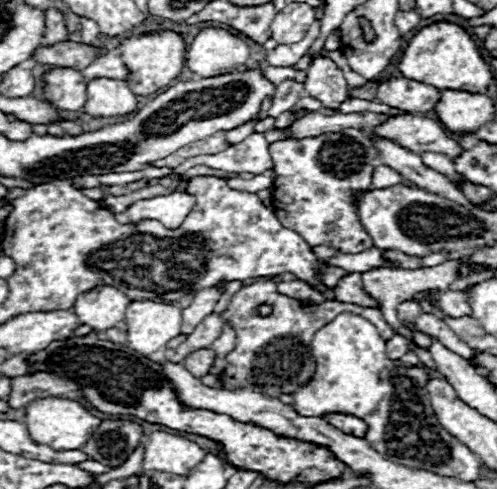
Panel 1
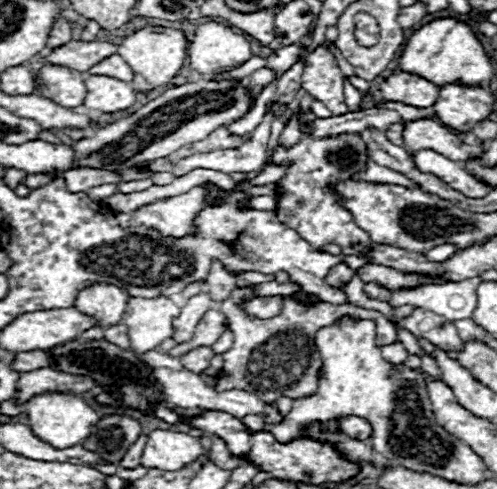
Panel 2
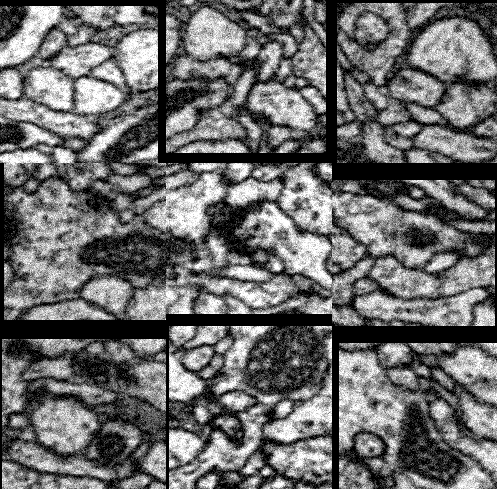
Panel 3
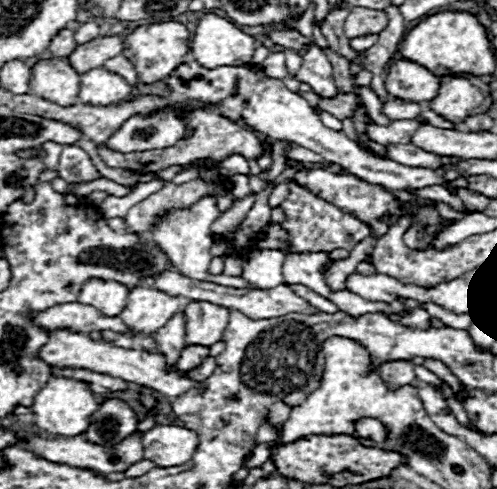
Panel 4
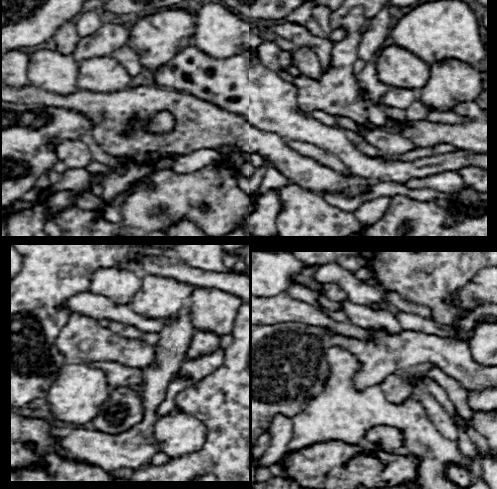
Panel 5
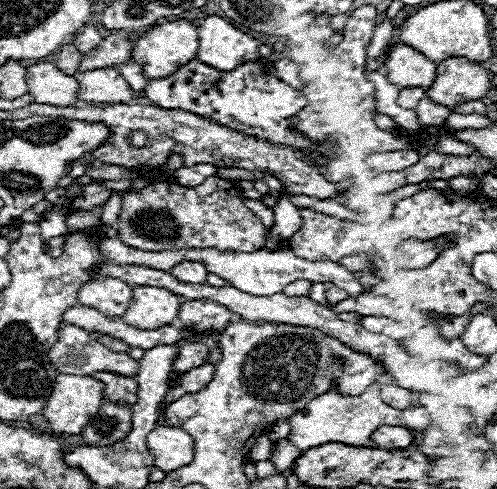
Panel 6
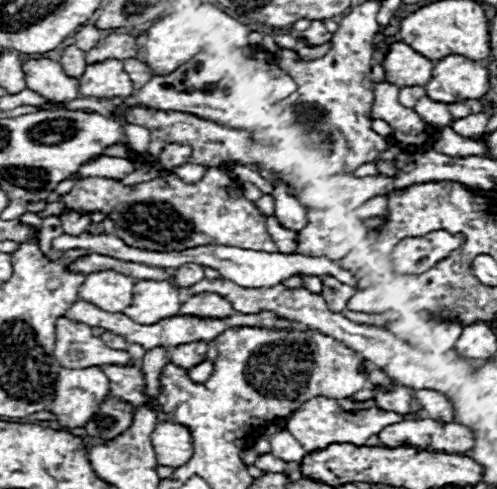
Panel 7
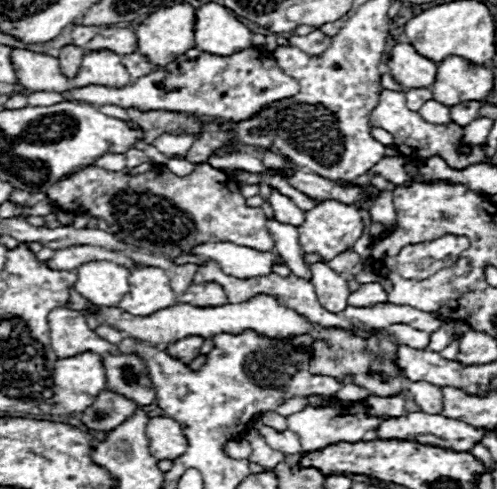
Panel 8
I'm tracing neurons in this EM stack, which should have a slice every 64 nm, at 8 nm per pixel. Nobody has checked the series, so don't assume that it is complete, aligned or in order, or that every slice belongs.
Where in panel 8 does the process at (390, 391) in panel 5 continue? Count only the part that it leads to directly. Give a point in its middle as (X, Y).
(392, 408)

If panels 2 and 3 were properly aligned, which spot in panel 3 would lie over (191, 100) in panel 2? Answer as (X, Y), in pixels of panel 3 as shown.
(185, 90)

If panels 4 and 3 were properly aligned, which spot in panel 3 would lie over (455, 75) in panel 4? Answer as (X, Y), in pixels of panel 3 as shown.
(461, 77)

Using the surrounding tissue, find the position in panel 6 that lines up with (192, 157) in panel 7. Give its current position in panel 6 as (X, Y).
(190, 159)

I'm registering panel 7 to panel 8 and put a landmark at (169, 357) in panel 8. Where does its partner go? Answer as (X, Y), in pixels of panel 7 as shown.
(173, 362)

